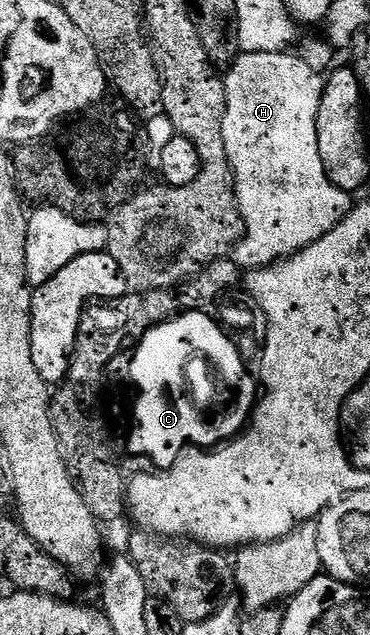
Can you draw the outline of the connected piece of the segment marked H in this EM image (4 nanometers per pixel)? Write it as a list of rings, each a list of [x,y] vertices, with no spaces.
[[[287,50],[245,52],[236,56],[226,69],[223,82],[223,89],[227,91],[223,123],[225,150],[235,175],[235,196],[239,199],[245,229],[233,249],[233,259],[240,270],[267,268],[278,260],[286,260],[329,234],[333,226],[351,213],[352,193],[333,186],[325,174],[317,146],[317,110],[321,106],[324,83],[320,73],[311,70],[298,55]]]

